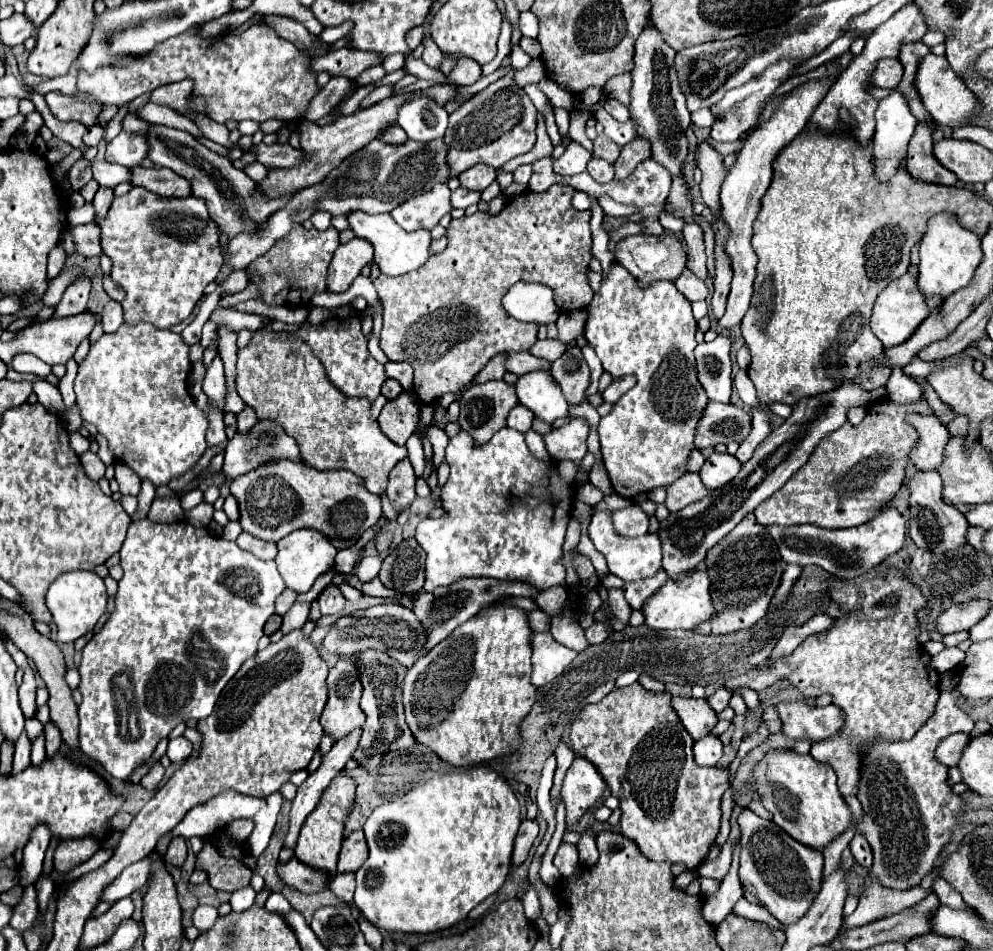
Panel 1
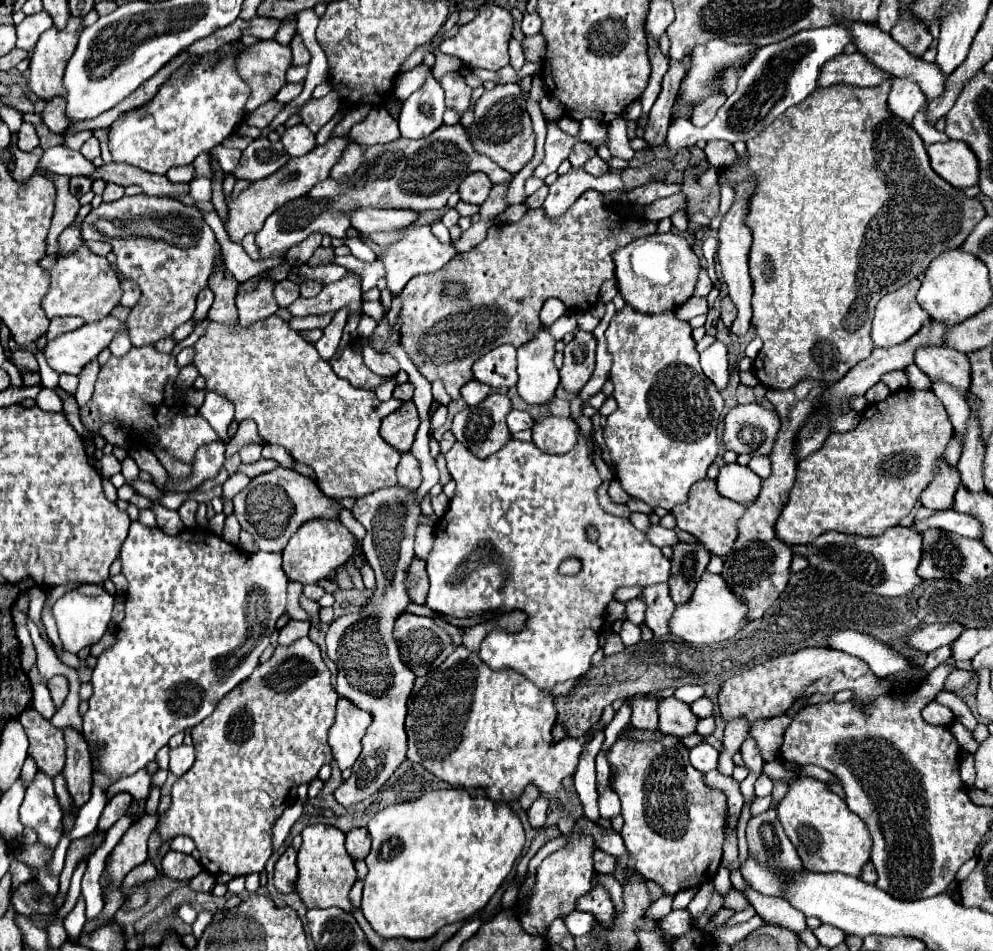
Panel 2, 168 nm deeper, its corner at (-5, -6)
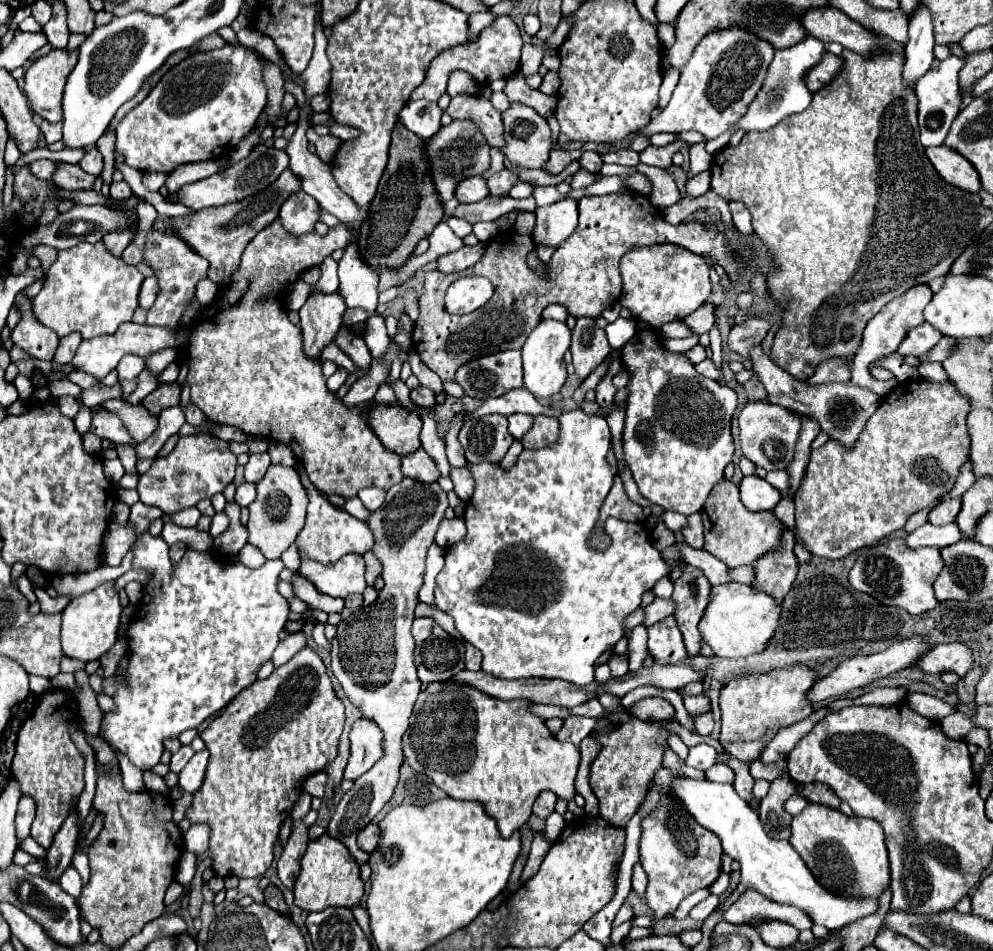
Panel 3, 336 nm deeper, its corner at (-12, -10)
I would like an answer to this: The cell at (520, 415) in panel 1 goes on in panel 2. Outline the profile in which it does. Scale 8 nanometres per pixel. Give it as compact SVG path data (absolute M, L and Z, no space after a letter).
M511 410L507 416L507 426L509 426L511 434L517 434L521 430L533 428L533 418L523 410Z

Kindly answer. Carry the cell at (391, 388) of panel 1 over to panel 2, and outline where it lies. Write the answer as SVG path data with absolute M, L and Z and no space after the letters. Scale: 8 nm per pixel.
M407 382L407 384L397 384L395 390L393 390L393 398L401 400L401 402L407 402L413 398L413 384Z

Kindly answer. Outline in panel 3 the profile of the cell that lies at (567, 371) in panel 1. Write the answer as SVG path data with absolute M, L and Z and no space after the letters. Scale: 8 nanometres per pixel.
M576 318L570 352L576 374L584 380L612 352L612 346L606 340L606 332L596 326L594 318Z

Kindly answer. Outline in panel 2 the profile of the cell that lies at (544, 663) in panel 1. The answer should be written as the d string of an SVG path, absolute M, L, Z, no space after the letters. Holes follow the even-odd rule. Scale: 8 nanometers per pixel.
M579 434L579 444L577 448L573 448L573 452L567 452L567 454L561 454L561 456L553 456L553 454L545 454L541 452L533 442L521 442L521 440L515 440L511 438L499 452L495 452L493 456L485 458L485 460L479 460L475 458L469 448L461 442L455 442L453 448L445 454L445 460L447 460L447 468L453 476L453 480L457 482L457 488L455 488L455 496L451 498L449 502L449 510L445 512L445 516L437 522L437 530L435 530L435 542L433 542L433 548L427 556L427 574L429 574L429 582L431 582L431 588L429 588L429 594L427 594L427 606L433 608L435 612L443 612L447 616L455 616L455 618L467 618L467 616L479 616L483 612L497 612L497 614L503 614L503 612L511 612L511 610L525 610L529 620L527 620L527 628L523 628L519 634L509 634L509 632L503 632L503 630L493 630L493 634L489 634L483 642L481 642L481 660L485 660L485 664L489 664L493 670L501 670L501 668L513 668L517 672L521 672L525 678L529 678L539 690L543 692L549 692L555 684L561 684L565 680L575 680L579 678L581 674L585 674L591 666L591 656L597 652L599 648L599 628L601 628L601 622L603 622L603 610L607 608L607 604L613 600L613 592L615 588L619 586L651 586L651 584L659 584L659 582L667 582L669 578L669 560L661 554L661 550L653 544L649 544L643 536L643 532L639 532L627 518L617 518L617 516L611 516L607 512L601 510L599 502L597 502L597 486L601 484L601 478L597 474L597 468L593 466L593 462L589 460L589 448L587 448L587 442L583 438L583 434ZM589 528L595 528L599 532L599 538L597 540L591 540L589 538ZM569 556L575 556L583 562L583 568L579 572L579 576L561 576L557 572L559 564Z

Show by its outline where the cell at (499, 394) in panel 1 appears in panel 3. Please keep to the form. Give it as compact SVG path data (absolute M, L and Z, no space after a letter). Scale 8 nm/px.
M484 416L480 420L468 420L458 434L458 440L466 452L468 464L500 462L508 452L514 438L508 434L508 422L504 416Z

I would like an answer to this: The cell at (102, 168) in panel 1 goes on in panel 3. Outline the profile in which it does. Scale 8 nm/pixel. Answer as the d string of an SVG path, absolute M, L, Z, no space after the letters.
M34 160L30 164L30 172L40 180L50 180L54 168L56 168L56 162L50 162L50 160Z

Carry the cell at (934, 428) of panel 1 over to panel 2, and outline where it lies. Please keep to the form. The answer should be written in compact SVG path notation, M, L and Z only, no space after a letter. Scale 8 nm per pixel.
M941 458L941 462L935 468L933 480L921 492L919 500L923 506L927 506L931 510L951 508L953 506L953 494L955 494L959 484L961 484L959 470L955 466L951 466L945 458Z

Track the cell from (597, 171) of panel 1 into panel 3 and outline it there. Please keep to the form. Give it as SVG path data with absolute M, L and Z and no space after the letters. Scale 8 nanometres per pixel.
M582 152L580 156L580 166L588 172L598 172L600 166L602 166L602 160L600 160L600 154L598 152Z

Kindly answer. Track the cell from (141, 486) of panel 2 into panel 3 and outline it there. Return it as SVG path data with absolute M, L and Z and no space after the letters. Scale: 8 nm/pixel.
M116 444L114 446L118 452L118 460L126 468L126 472L136 472L136 450L130 444Z

